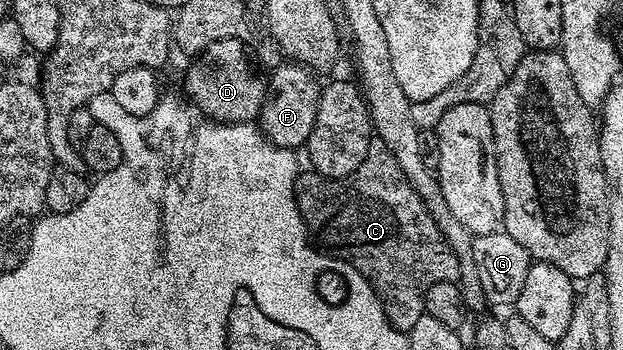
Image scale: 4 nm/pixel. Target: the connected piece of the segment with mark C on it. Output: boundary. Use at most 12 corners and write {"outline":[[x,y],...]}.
{"outline":[[384,138],[299,171],[307,233],[408,334],[458,255]]}

